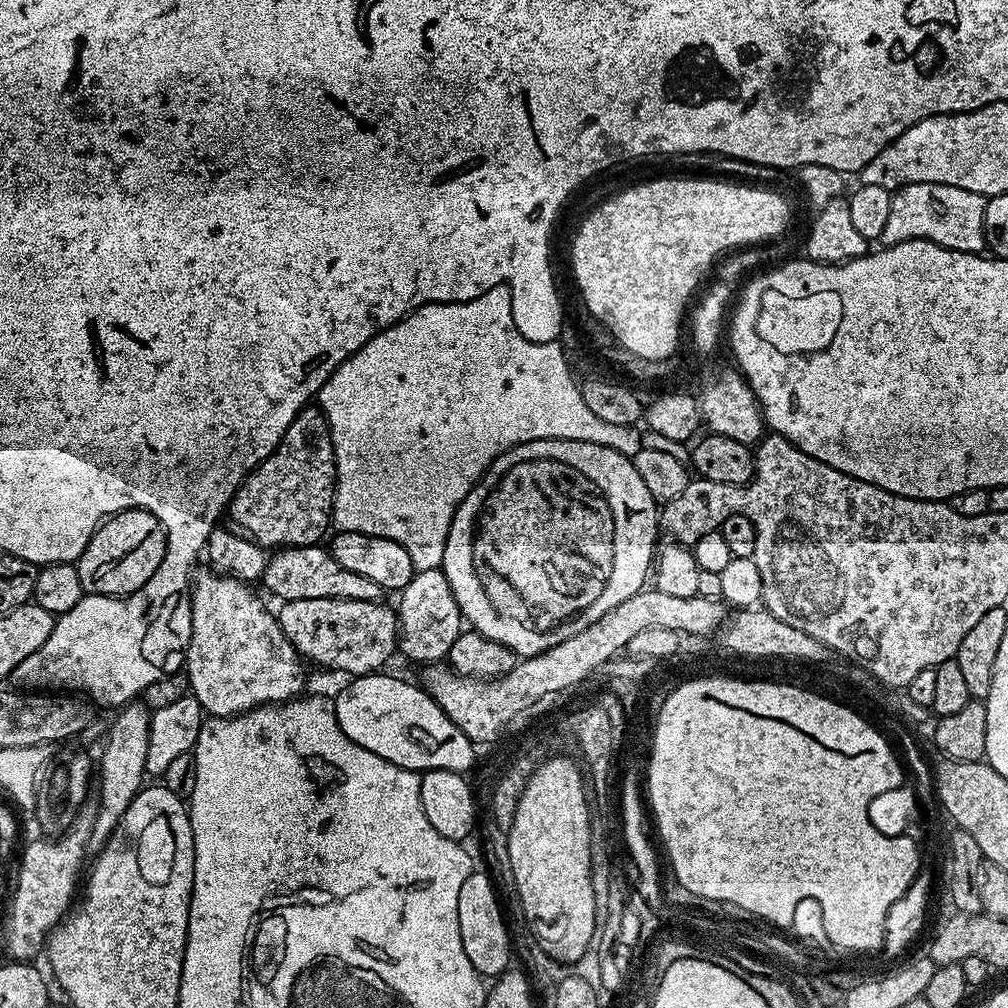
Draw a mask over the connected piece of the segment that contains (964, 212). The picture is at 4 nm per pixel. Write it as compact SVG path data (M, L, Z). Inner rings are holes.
M914 182L905 188L898 188L892 192L890 214L886 218L886 226L882 229L879 243L886 248L893 248L898 242L907 240L929 240L943 248L958 250L959 252L985 251L984 219L988 201L982 194L974 190L962 190L962 186L942 186L938 182Z

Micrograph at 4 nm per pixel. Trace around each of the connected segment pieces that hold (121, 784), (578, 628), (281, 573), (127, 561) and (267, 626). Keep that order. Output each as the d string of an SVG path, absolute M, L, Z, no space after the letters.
M129 702L115 713L116 721L108 732L108 745L100 760L98 756L98 784L100 780L100 804L96 808L94 826L90 830L87 851L98 854L106 846L110 834L118 826L122 814L134 802L134 798L146 784L146 752L150 743L150 709L143 702Z
M531 440L501 454L472 487L470 494L466 494L464 501L456 507L450 530L446 534L442 571L446 582L450 582L450 590L454 592L461 617L467 623L468 620L472 623L469 624L471 631L506 646L515 652L517 657L537 656L566 642L566 638L574 638L579 632L586 630L586 626L598 622L602 614L614 610L614 606L619 606L621 602L626 602L626 598L641 592L649 579L654 553L658 547L656 528L658 532L658 502L650 494L650 490L646 490L646 482L642 482L642 477L629 457L618 454L618 450L613 448L598 446L594 442Z
M320 544L310 546L298 546L297 548L281 548L273 551L268 556L268 565L264 568L262 585L272 596L277 596L277 601L301 600L302 598L334 598L335 600L357 600L358 602L383 601L386 590L378 586L378 582L365 578L362 574L353 574L351 570L346 570L346 566L338 566L334 562L331 551Z
M141 508L115 512L97 528L86 550L75 561L85 593L94 596L129 596L161 571L168 555L168 529Z
M211 570L197 571L190 580L190 603L192 605L192 633L186 649L186 673L188 687L191 695L196 696L203 711L212 718L231 718L240 715L241 712L250 712L254 708L263 708L265 704L282 704L285 700L299 697L305 691L304 668L302 657L296 647L288 641L282 630L279 619L251 592L249 585L243 580L236 580L232 576L220 576Z

